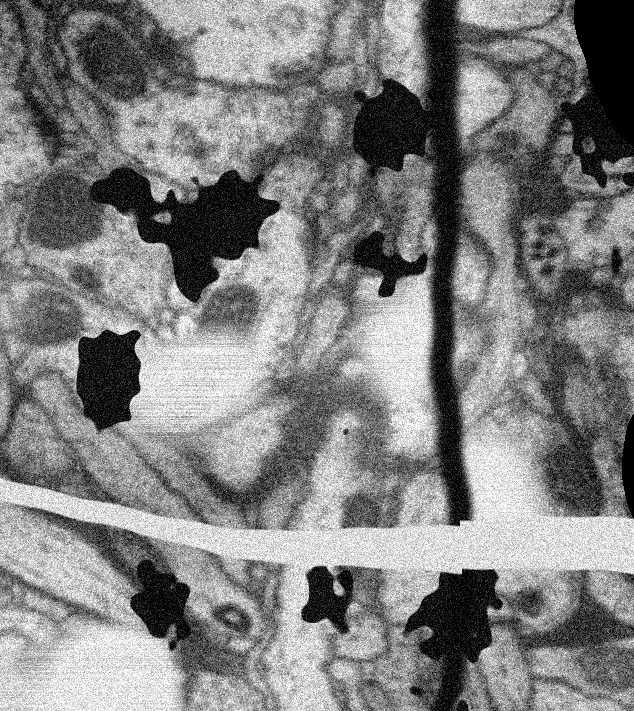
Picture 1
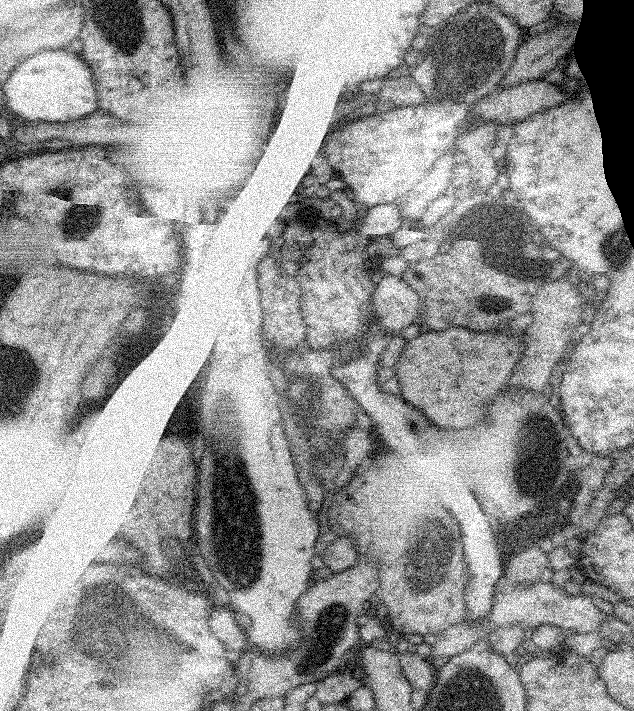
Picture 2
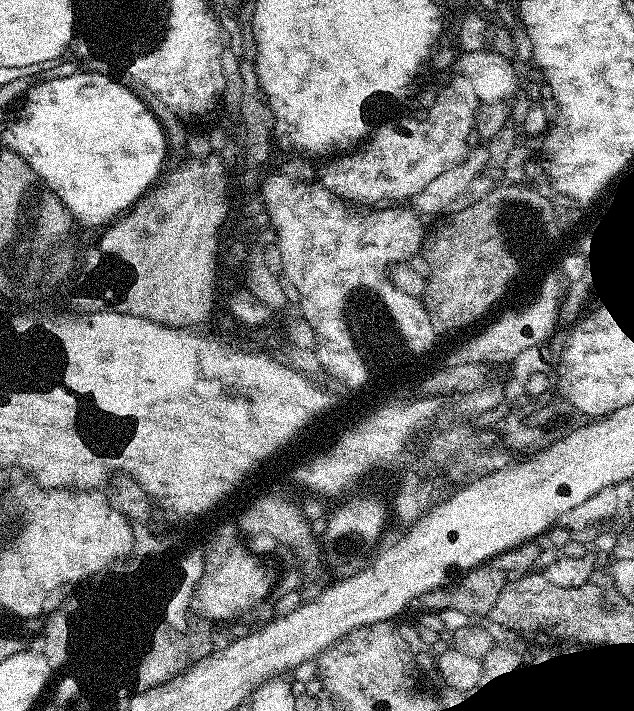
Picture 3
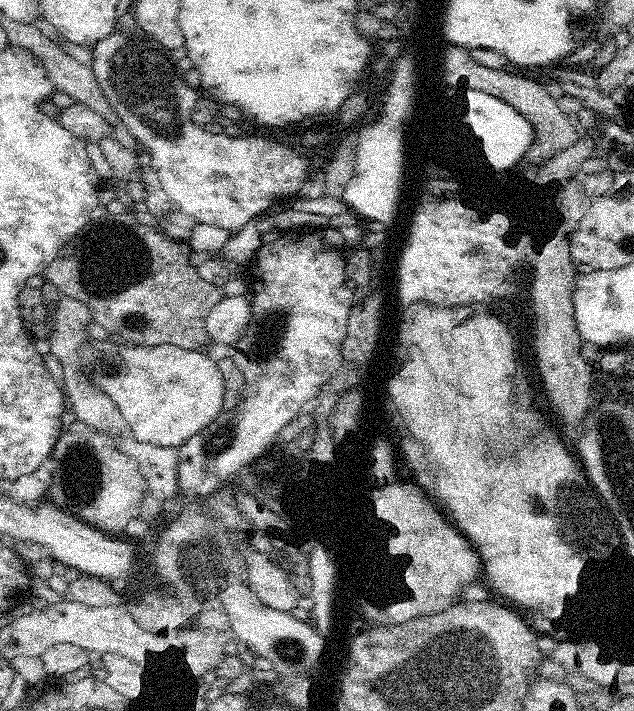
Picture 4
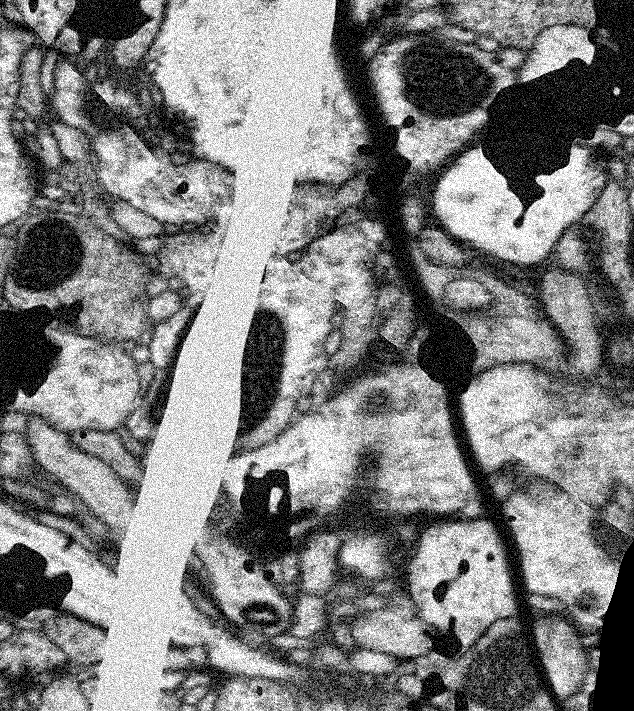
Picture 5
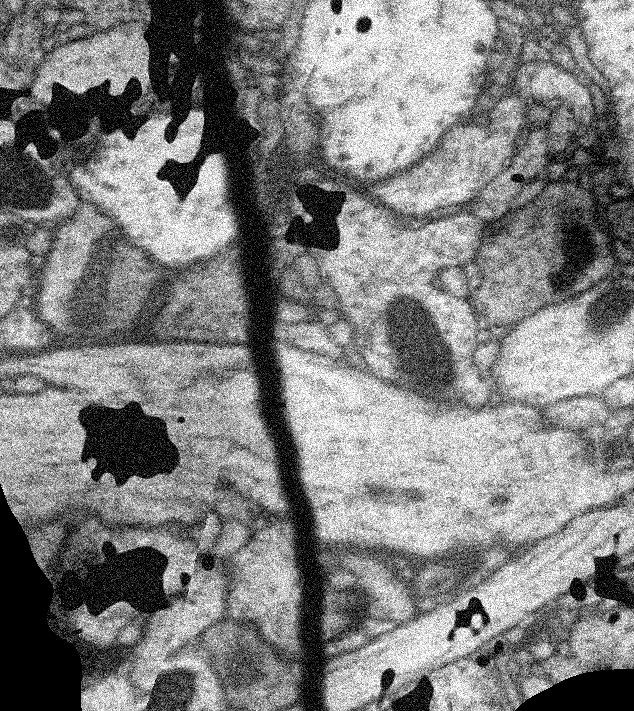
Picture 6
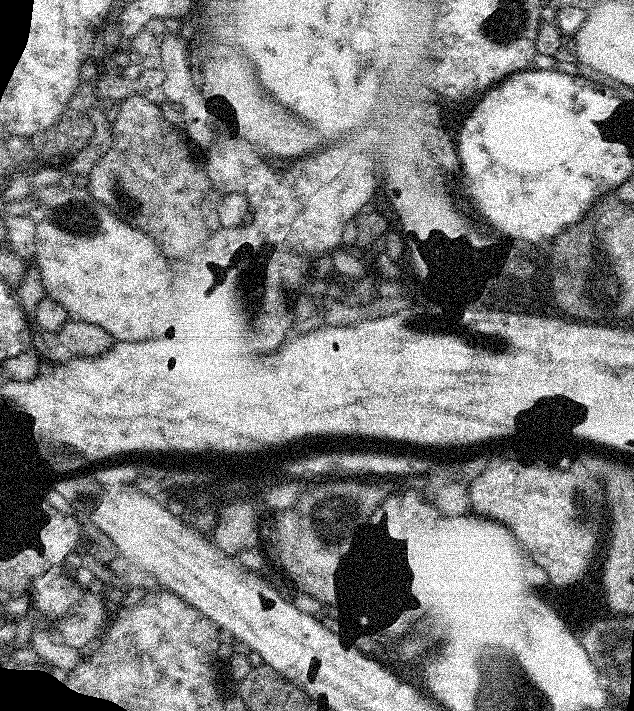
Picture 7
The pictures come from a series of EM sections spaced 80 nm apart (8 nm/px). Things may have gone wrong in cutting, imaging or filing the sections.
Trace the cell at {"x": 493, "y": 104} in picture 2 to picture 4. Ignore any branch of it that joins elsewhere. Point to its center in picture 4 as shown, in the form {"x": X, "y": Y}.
{"x": 84, "y": 124}

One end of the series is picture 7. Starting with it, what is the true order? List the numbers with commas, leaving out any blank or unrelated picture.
7, 6, 3, 5, 1, 4, 2

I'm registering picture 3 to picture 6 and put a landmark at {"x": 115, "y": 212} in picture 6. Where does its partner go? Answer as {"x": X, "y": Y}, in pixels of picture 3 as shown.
{"x": 36, "y": 175}

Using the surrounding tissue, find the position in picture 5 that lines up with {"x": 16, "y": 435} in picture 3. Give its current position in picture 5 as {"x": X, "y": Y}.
{"x": 629, "y": 475}

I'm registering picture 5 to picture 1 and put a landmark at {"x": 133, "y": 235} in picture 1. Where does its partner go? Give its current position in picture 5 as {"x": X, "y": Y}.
{"x": 116, "y": 269}

